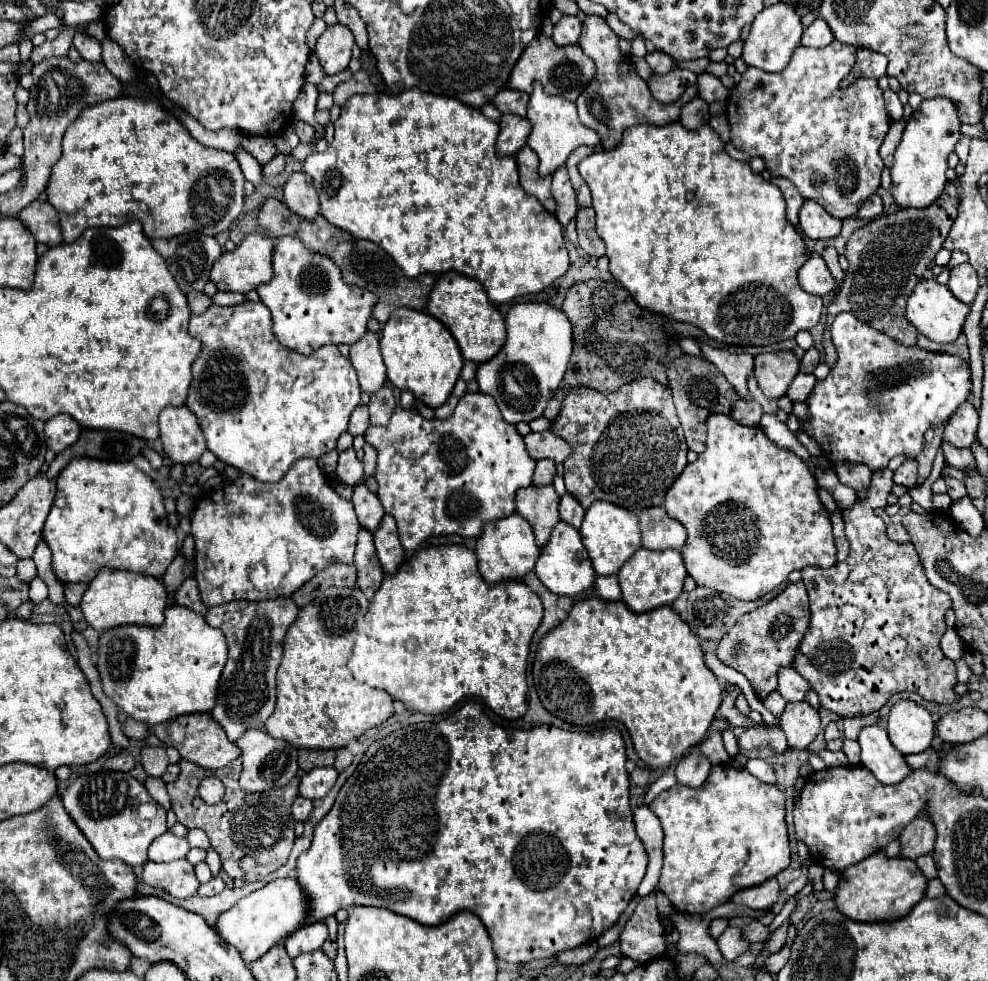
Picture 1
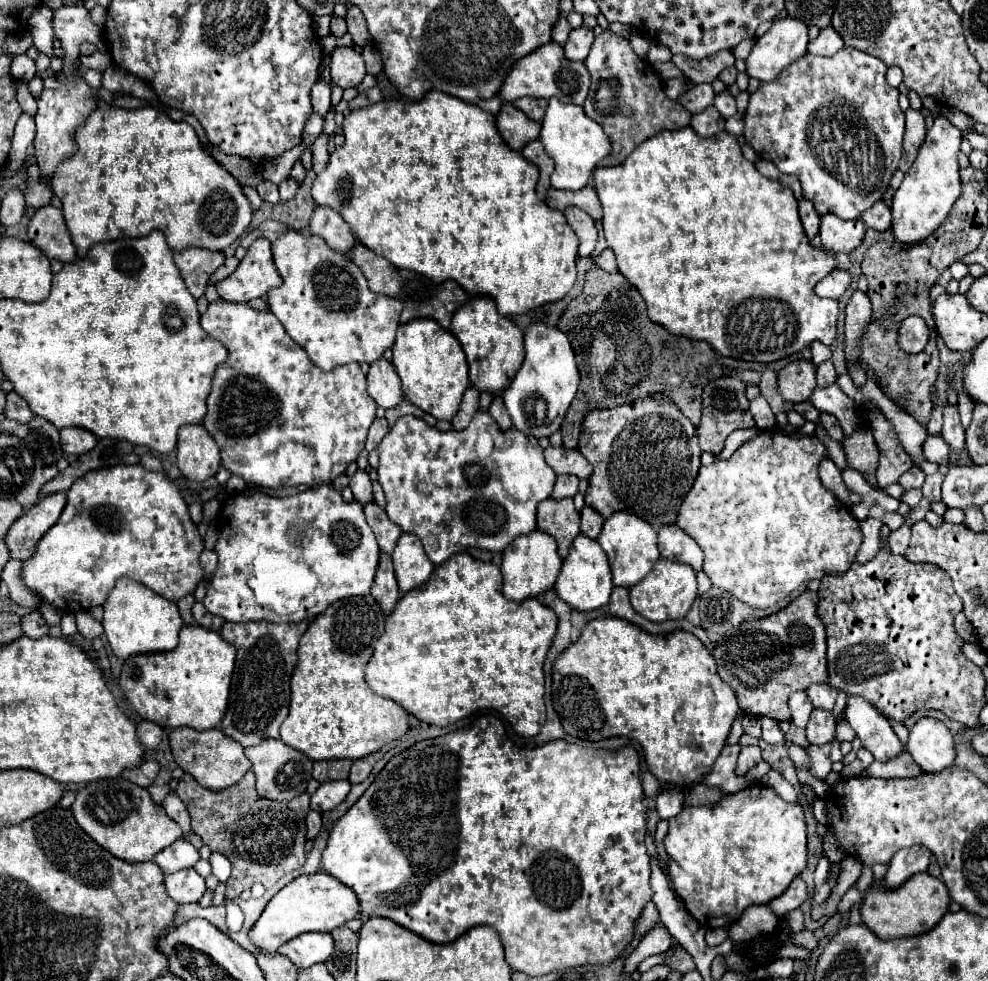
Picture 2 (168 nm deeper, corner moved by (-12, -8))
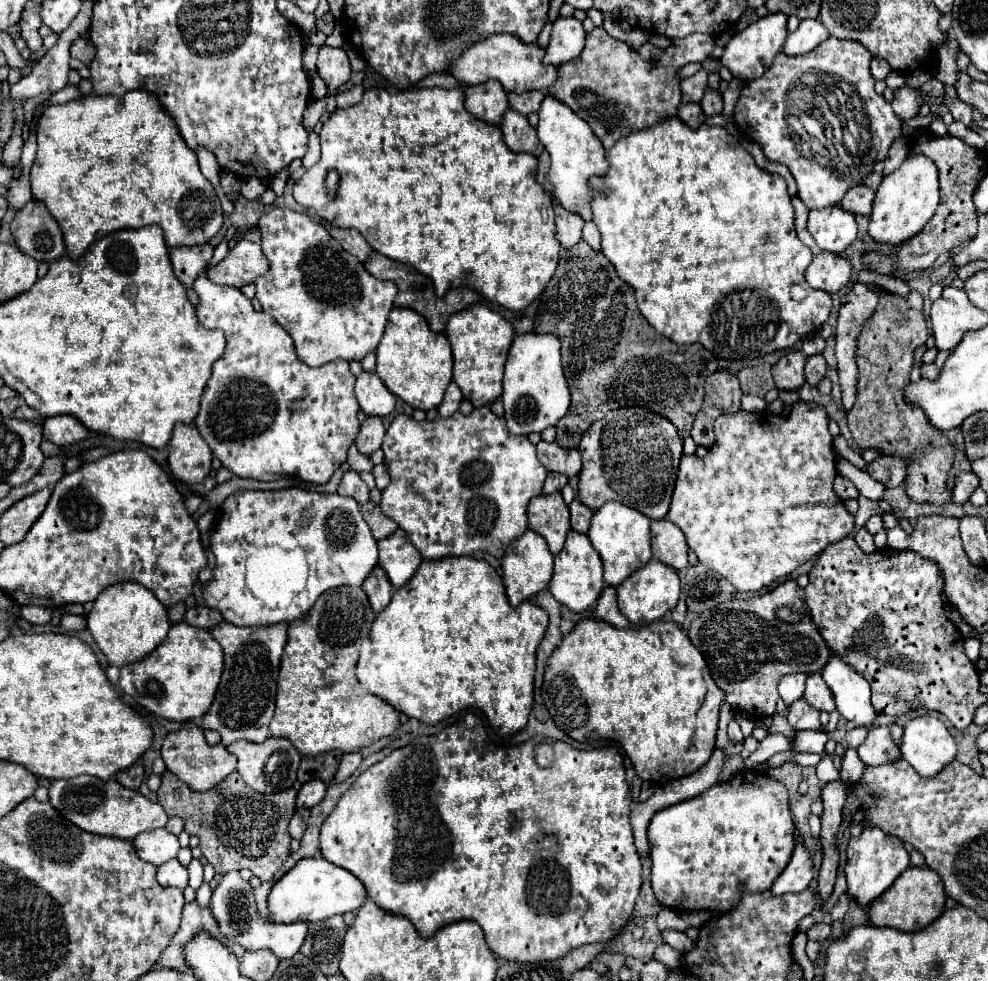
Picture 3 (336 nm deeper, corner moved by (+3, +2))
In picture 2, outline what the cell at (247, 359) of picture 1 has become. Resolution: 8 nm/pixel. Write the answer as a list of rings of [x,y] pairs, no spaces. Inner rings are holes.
[[[218,298],[216,302],[208,304],[208,310],[202,314],[200,324],[204,326],[204,330],[220,340],[226,348],[228,348],[228,360],[216,370],[214,382],[212,382],[212,392],[208,396],[208,414],[204,418],[204,428],[208,430],[208,434],[216,440],[220,454],[222,454],[222,466],[226,470],[230,470],[232,474],[242,476],[248,484],[254,486],[262,486],[262,488],[286,488],[286,486],[300,486],[300,484],[308,484],[308,486],[316,486],[316,484],[330,484],[336,476],[346,472],[346,466],[350,462],[356,462],[358,454],[364,450],[364,440],[368,434],[368,428],[372,424],[372,420],[376,418],[376,404],[372,402],[372,398],[366,392],[366,376],[360,370],[360,364],[352,362],[352,364],[344,364],[332,372],[324,372],[318,366],[314,366],[310,362],[310,358],[306,356],[306,350],[302,350],[284,330],[284,326],[278,322],[278,318],[270,312],[260,312],[256,308],[252,308],[250,304],[232,304],[226,302],[222,298]]]

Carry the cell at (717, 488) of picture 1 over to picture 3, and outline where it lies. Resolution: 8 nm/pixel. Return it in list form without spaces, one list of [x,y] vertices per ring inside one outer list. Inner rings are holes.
[[[799,402],[793,406],[791,414],[787,416],[777,416],[777,414],[771,414],[769,410],[763,410],[763,412],[755,412],[755,414],[749,414],[749,412],[743,412],[739,410],[737,414],[733,416],[719,416],[717,422],[715,422],[715,444],[713,448],[709,450],[709,454],[705,458],[699,458],[699,456],[683,456],[681,458],[681,466],[679,466],[679,476],[677,476],[677,482],[675,482],[675,490],[673,490],[673,500],[671,500],[671,508],[669,508],[669,514],[667,518],[677,524],[685,538],[687,538],[687,544],[689,548],[697,554],[699,562],[721,574],[723,578],[727,578],[733,588],[737,588],[739,592],[759,592],[761,588],[769,586],[773,580],[781,578],[781,576],[789,576],[795,568],[799,568],[801,564],[805,564],[807,560],[811,560],[813,556],[821,554],[825,546],[841,540],[841,538],[847,538],[853,534],[855,530],[855,520],[853,520],[853,514],[847,512],[845,504],[835,496],[833,492],[833,478],[837,476],[837,464],[835,464],[835,458],[833,458],[833,438],[827,430],[827,412],[823,406],[817,406],[813,402]]]

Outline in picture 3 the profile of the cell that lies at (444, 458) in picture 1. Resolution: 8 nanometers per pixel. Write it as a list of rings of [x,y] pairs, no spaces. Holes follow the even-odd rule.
[[[489,406],[475,408],[471,414],[455,412],[449,418],[437,418],[433,422],[415,422],[405,414],[397,414],[385,432],[381,450],[391,482],[381,492],[379,506],[407,532],[421,556],[429,560],[467,556],[475,550],[485,550],[501,558],[507,544],[527,530],[527,504],[541,494],[547,476],[527,436],[509,434],[505,420],[495,416]]]

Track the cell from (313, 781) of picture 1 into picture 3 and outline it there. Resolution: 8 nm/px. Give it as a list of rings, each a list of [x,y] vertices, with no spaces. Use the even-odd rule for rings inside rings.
[[[323,780],[305,782],[297,796],[297,808],[313,808],[315,804],[319,804],[323,800],[325,790],[327,790],[327,786]]]

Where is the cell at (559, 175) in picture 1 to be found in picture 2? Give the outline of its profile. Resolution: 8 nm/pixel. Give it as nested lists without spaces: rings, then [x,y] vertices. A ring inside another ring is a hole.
[[[566,208],[564,210],[564,216],[570,224],[570,228],[574,230],[574,234],[578,236],[580,240],[580,248],[578,248],[578,256],[584,258],[584,256],[590,256],[594,246],[596,246],[596,240],[598,240],[598,230],[596,230],[596,224],[594,220],[580,208]]]

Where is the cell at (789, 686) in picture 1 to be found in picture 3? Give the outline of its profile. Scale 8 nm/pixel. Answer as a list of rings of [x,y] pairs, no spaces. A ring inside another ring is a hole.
[[[809,674],[807,682],[805,682],[805,700],[817,708],[817,710],[827,710],[833,712],[835,710],[835,702],[833,702],[833,694],[829,692],[825,680],[821,674]]]

